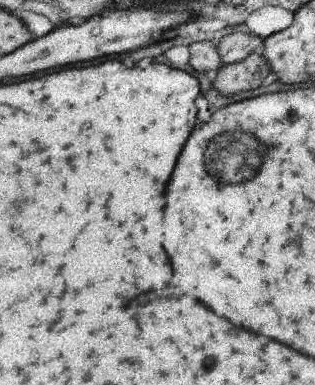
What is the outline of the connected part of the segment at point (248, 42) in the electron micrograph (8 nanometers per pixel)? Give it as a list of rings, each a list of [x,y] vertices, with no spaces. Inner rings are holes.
[[[230,33],[218,41],[218,55],[222,65],[234,65],[244,61],[248,55],[252,55],[258,45],[260,39],[256,35]]]

